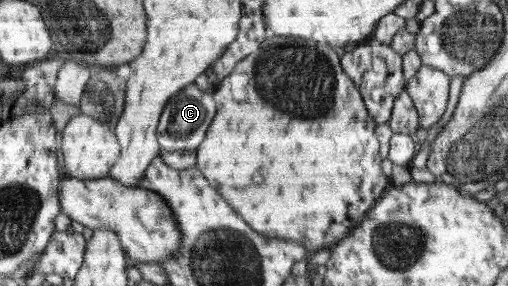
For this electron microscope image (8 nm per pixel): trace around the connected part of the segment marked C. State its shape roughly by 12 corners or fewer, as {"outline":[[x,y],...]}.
{"outline":[[195,83],[170,98],[161,150],[197,150],[213,122],[213,94]]}

